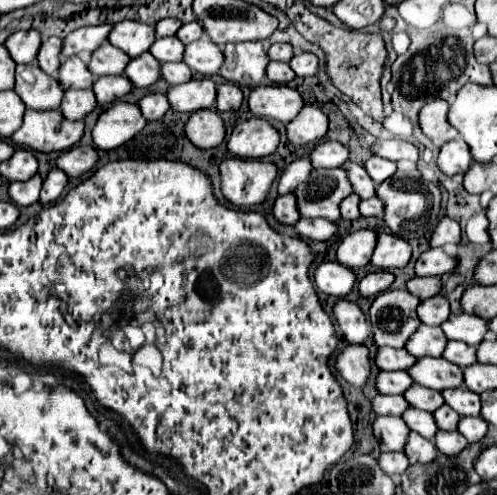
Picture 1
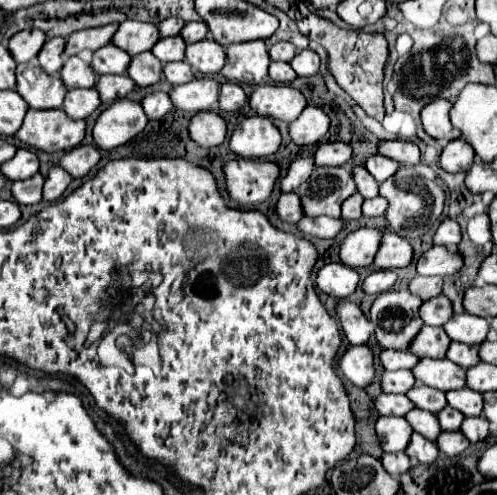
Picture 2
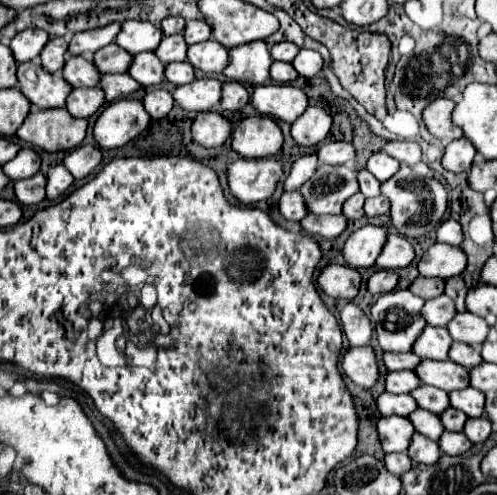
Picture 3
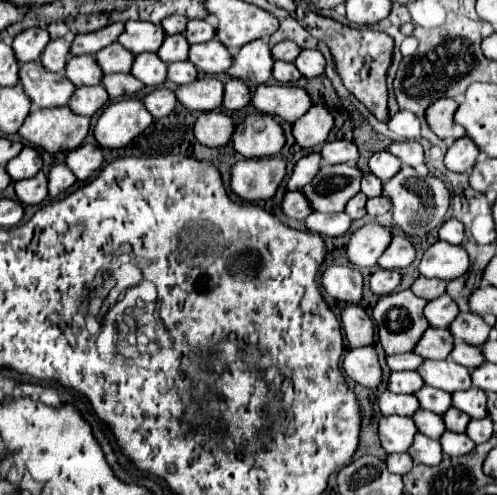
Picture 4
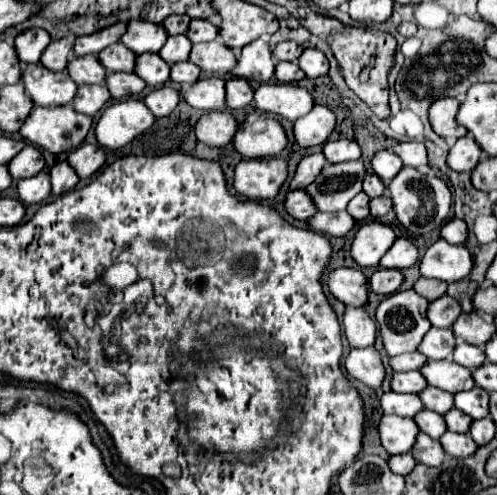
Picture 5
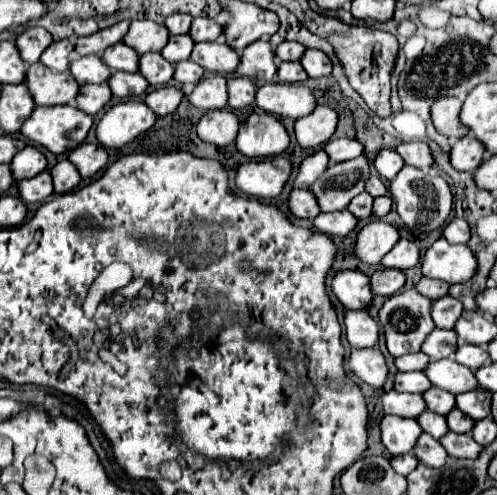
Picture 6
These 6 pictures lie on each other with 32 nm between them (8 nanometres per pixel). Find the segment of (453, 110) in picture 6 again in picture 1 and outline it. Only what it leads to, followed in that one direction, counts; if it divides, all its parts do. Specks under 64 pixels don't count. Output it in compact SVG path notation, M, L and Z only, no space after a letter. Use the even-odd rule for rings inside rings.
M432 100L420 110L420 128L436 147L458 138L456 130L448 124L448 108L446 100Z

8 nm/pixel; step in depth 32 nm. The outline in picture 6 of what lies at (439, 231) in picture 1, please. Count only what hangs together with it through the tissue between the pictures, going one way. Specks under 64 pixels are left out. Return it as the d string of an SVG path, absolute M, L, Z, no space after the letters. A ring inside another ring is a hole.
M454 218L444 228L444 238L452 244L468 244L470 240L470 224L464 218Z

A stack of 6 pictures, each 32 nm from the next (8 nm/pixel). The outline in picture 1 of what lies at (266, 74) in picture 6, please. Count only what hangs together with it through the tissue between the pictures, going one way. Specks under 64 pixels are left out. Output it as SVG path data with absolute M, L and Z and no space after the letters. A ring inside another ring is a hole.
M238 42L224 46L224 64L220 76L234 78L230 82L238 86L260 86L266 82L268 54L262 42Z

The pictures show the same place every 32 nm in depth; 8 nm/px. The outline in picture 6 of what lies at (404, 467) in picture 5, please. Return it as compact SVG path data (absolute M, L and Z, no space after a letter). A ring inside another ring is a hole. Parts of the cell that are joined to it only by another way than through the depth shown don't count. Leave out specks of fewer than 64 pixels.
M402 454L402 456L392 458L392 468L394 468L398 474L402 474L402 476L408 476L418 464L420 464L420 462L416 460L414 454Z

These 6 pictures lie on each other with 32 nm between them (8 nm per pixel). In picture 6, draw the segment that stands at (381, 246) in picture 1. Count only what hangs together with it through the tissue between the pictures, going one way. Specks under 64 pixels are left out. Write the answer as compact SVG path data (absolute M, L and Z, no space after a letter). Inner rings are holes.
M402 238L384 258L382 258L382 266L386 268L398 268L398 270L408 270L414 268L418 264L418 248L416 244L412 244L410 240Z

